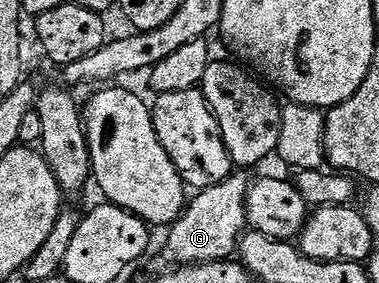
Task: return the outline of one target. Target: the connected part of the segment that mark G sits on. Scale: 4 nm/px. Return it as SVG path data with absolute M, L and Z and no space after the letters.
M231 173L220 185L203 187L189 200L186 210L175 223L170 224L166 235L166 248L162 255L170 265L197 265L230 259L237 252L242 236L248 230L246 198L250 192L251 176Z

